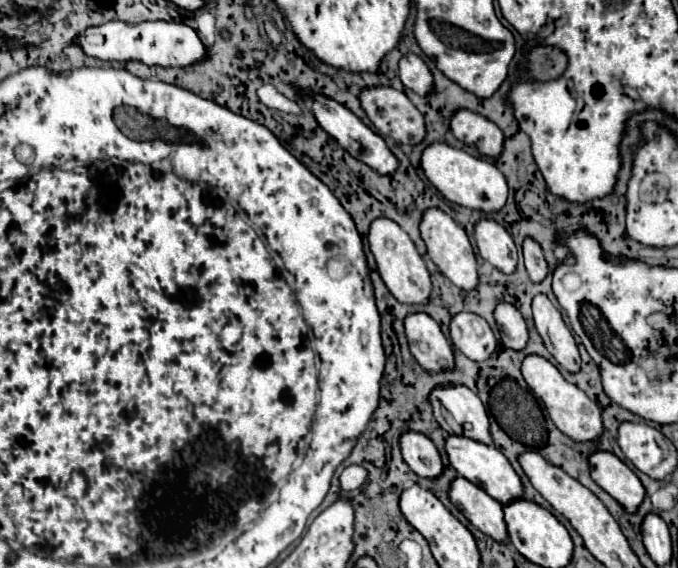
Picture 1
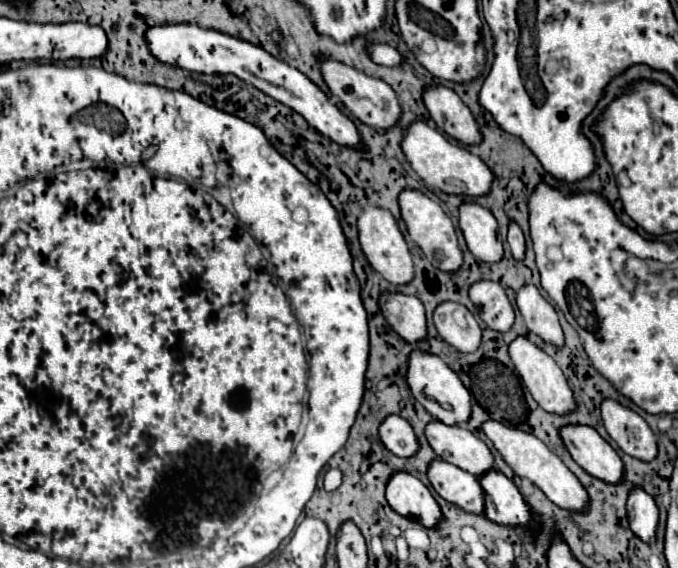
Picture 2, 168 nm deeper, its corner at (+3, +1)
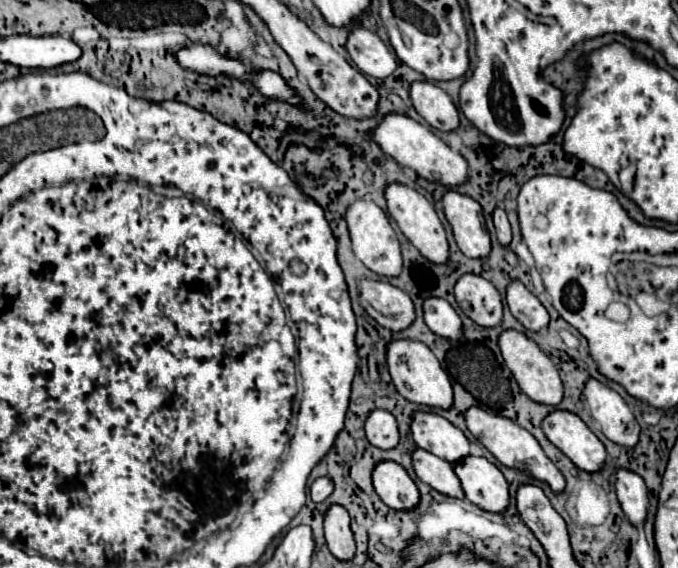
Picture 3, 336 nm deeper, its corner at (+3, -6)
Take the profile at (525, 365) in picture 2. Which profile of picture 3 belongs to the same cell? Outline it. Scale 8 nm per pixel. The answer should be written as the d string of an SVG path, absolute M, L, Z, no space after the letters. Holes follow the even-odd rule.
M506 329L498 337L498 345L504 357L504 364L512 371L521 391L526 393L532 401L546 403L546 405L558 405L562 401L560 373L556 365L550 361L550 357L544 355L544 351L532 339L528 339L522 331Z

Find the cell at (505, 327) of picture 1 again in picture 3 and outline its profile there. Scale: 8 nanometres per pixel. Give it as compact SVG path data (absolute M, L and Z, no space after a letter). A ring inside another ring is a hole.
M466 273L454 285L454 297L474 323L496 327L502 321L502 297L496 287L480 275Z

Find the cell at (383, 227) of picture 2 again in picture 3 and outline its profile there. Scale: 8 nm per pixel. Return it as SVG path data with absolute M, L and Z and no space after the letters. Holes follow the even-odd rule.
M374 201L350 203L346 209L346 223L348 223L350 239L352 239L352 251L370 271L384 275L384 277L394 277L394 275L398 275L398 271L402 271L400 243L390 225L390 219Z

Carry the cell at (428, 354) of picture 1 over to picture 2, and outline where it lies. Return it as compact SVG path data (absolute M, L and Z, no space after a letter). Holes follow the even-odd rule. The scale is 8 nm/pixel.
M382 294L380 308L388 324L394 328L406 342L416 344L426 340L426 312L422 302L416 296L406 294Z

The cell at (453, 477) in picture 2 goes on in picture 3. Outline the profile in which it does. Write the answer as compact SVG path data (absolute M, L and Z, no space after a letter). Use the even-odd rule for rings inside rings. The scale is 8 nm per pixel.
M416 447L412 451L412 467L414 467L416 477L420 481L428 483L430 487L434 487L436 491L450 495L450 497L458 497L458 499L464 497L460 479L454 475L454 467L446 459L440 459L440 457Z

